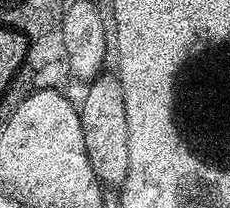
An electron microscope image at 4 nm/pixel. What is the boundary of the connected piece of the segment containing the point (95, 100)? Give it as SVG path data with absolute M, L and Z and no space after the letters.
M102 72L89 83L88 96L78 107L80 128L84 132L84 152L88 152L88 164L103 187L121 188L128 176L128 115L124 113L124 92L114 72Z

